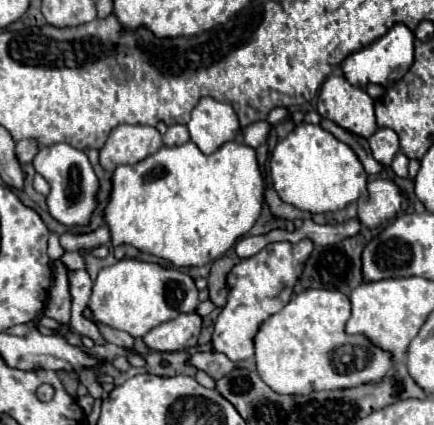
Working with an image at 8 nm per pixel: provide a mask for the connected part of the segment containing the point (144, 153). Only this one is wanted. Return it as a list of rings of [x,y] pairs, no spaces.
[[[118,125],[100,149],[100,165],[114,171],[118,165],[136,165],[162,149],[162,135],[150,125]]]

